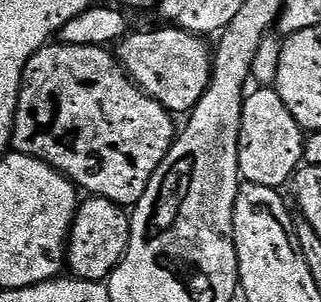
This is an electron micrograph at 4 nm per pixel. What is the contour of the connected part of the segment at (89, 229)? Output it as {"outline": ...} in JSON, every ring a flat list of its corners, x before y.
{"outline":[[90,197,79,202,78,211,74,215,74,223,70,226,70,237,66,240,65,266,69,274,75,279,87,279,93,283,101,283,109,280,110,274,118,268,118,264,126,256,126,250,130,244,130,215,117,203]]}

